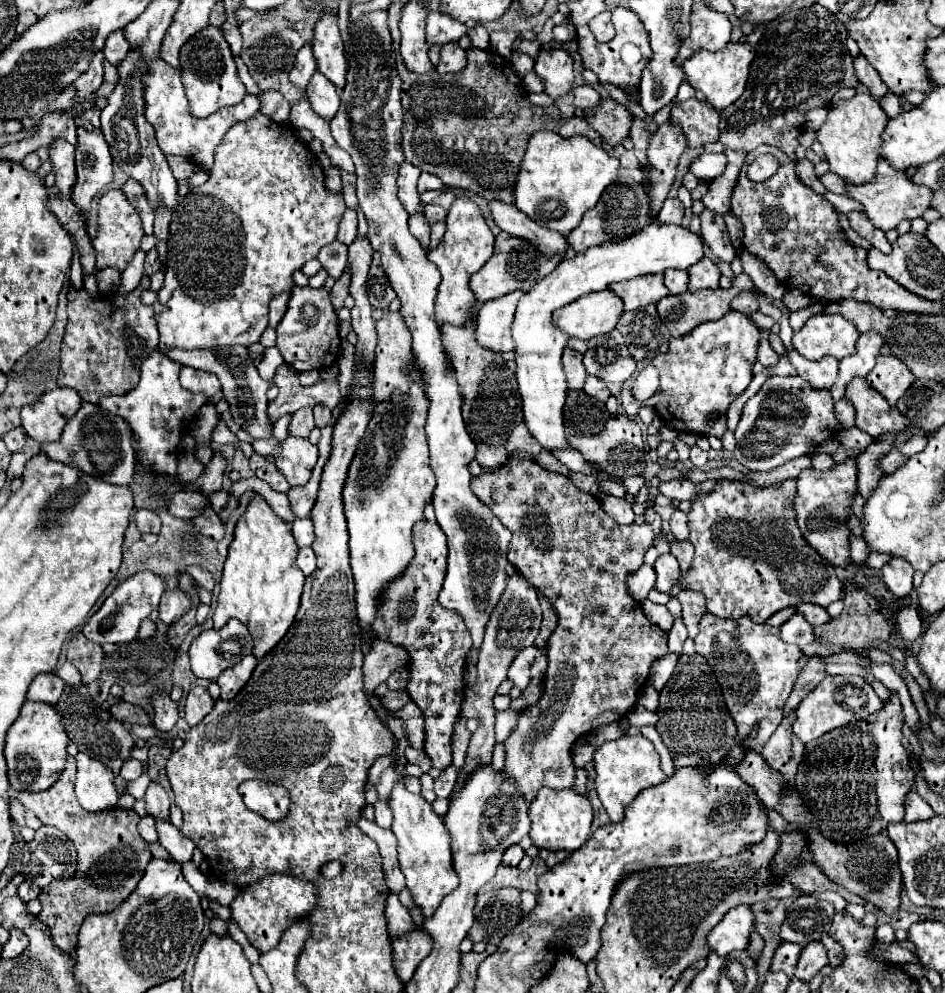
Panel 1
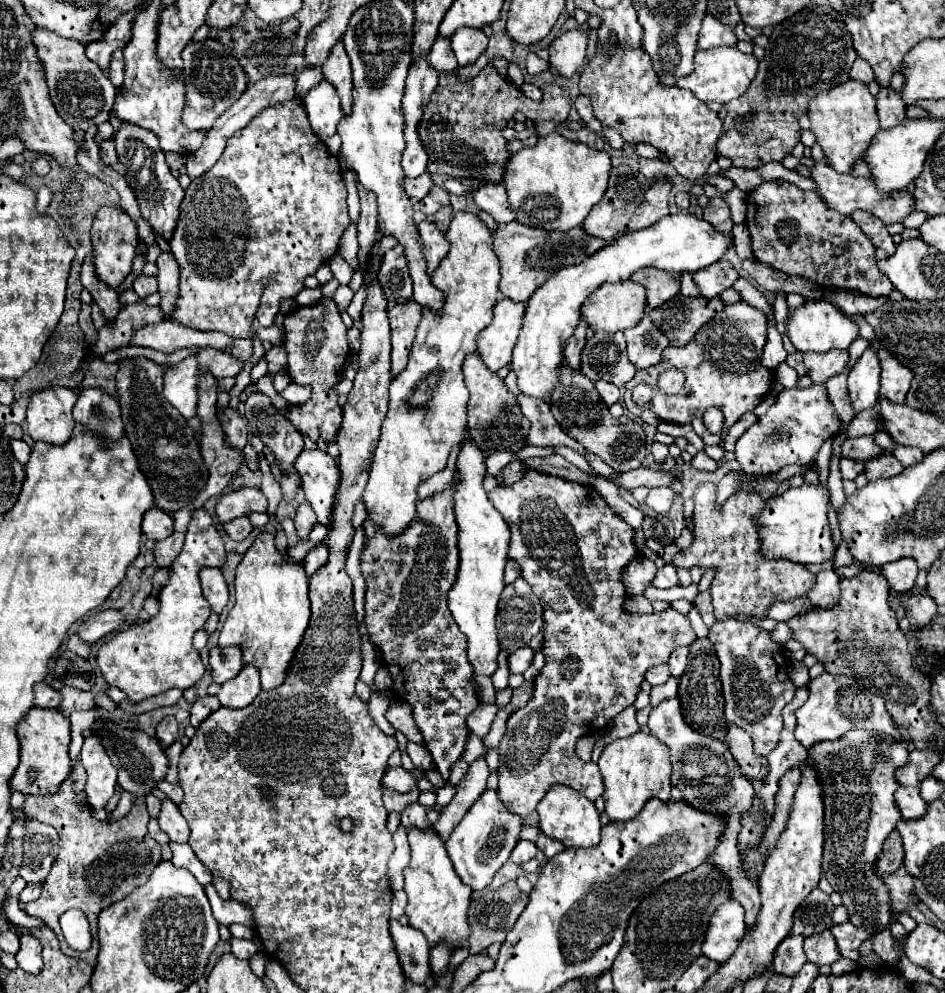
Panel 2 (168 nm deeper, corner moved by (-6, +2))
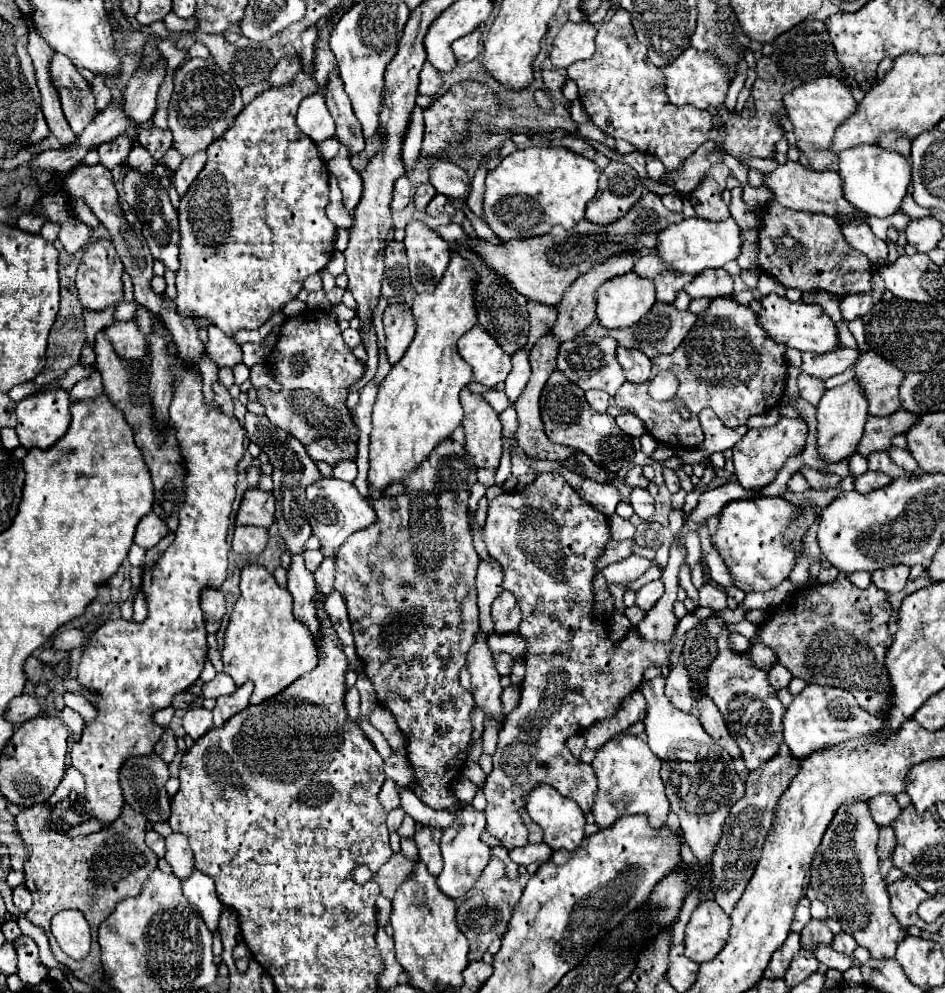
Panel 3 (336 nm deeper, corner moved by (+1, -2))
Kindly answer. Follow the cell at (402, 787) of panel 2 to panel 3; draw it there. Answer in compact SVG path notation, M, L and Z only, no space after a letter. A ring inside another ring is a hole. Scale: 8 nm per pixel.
M387 779L387 781L383 783L381 791L379 791L379 803L383 805L383 809L387 809L387 813L399 807L399 791L397 791L397 789L399 789L399 787L397 787L391 779Z

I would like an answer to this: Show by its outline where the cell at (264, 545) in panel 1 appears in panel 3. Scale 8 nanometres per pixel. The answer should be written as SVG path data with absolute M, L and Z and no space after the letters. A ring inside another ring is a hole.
M247 565L241 573L241 597L233 605L231 621L225 633L223 663L225 673L237 687L249 679L255 683L251 703L259 705L287 689L303 673L317 667L317 651L313 649L309 629L293 617L293 597L287 589L279 587L275 577L261 565Z

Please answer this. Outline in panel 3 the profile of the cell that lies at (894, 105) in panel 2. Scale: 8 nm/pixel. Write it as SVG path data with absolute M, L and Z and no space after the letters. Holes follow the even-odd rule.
M885 133L885 135L881 135L879 145L883 149L903 153L903 157L909 157L911 155L911 141L905 135L901 135L901 133Z

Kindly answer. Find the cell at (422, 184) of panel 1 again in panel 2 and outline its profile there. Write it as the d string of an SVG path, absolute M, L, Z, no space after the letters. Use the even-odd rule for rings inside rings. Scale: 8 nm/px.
M428 171L422 173L422 175L416 177L416 179L406 179L406 181L404 181L404 189L406 189L406 193L410 195L412 201L424 199L424 197L430 193L432 187L434 187L434 181L432 181L432 175L430 175Z

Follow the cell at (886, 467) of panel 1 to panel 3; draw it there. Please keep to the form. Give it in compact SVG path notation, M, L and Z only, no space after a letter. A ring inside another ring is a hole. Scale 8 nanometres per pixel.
M867 471L865 475L857 477L855 479L855 489L859 493L869 493L869 491L875 491L875 489L881 489L885 485L889 485L891 479L885 475L885 473L873 473L873 471Z

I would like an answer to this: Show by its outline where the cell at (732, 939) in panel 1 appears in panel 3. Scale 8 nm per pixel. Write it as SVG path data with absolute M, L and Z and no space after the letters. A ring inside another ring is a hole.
M701 901L685 929L685 955L695 961L711 961L727 943L731 919L715 901Z

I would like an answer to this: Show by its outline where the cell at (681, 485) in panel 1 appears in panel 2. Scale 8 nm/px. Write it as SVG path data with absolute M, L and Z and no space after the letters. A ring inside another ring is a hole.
M654 487L654 489L650 489L650 495L646 499L646 505L652 511L664 515L672 507L674 497L676 497L676 491L672 487Z

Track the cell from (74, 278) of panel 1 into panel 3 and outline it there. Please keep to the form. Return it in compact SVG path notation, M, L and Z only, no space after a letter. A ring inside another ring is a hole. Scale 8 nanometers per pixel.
M109 307L107 311L101 311L99 315L95 315L95 311L87 311L83 309L83 319L85 319L85 335L87 335L87 343L93 347L95 345L95 333L101 331L103 327L107 327L109 323L113 323L113 307Z

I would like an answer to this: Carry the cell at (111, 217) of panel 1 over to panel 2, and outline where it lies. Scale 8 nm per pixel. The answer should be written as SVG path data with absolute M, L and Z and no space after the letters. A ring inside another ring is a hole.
M104 205L98 209L94 225L92 225L92 245L94 245L94 265L98 277L118 289L118 283L122 283L130 271L132 271L132 259L136 255L136 245L138 245L138 227L136 223L118 207Z

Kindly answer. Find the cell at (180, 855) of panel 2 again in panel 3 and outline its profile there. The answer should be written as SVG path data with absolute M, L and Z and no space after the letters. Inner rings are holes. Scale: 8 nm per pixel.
M193 871L193 875L181 883L181 889L183 889L183 895L189 897L189 901L199 909L207 929L215 933L219 929L219 917L221 917L223 905L217 899L213 879L207 875L201 875L199 871Z

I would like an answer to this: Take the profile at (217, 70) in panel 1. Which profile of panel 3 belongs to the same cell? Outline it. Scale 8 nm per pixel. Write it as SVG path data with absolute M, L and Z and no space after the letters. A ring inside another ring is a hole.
M191 59L181 69L175 71L175 91L169 99L169 129L173 133L173 147L183 155L195 155L199 151L205 151L215 139L219 139L225 129L229 129L235 121L235 117L243 109L243 99L239 87L233 83L233 79L223 79L225 75L221 69L213 63L213 59Z

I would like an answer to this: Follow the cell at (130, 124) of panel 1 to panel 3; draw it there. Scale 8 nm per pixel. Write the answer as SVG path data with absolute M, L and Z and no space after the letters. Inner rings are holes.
M127 167L127 177L125 177L125 197L129 207L137 213L141 225L143 225L143 235L147 239L147 245L151 249L151 255L161 261L167 269L171 269L173 273L177 273L177 265L179 265L179 221L177 221L177 211L173 209L167 191L163 187L159 187L157 179L153 181L149 175L141 175L137 171L131 171Z

